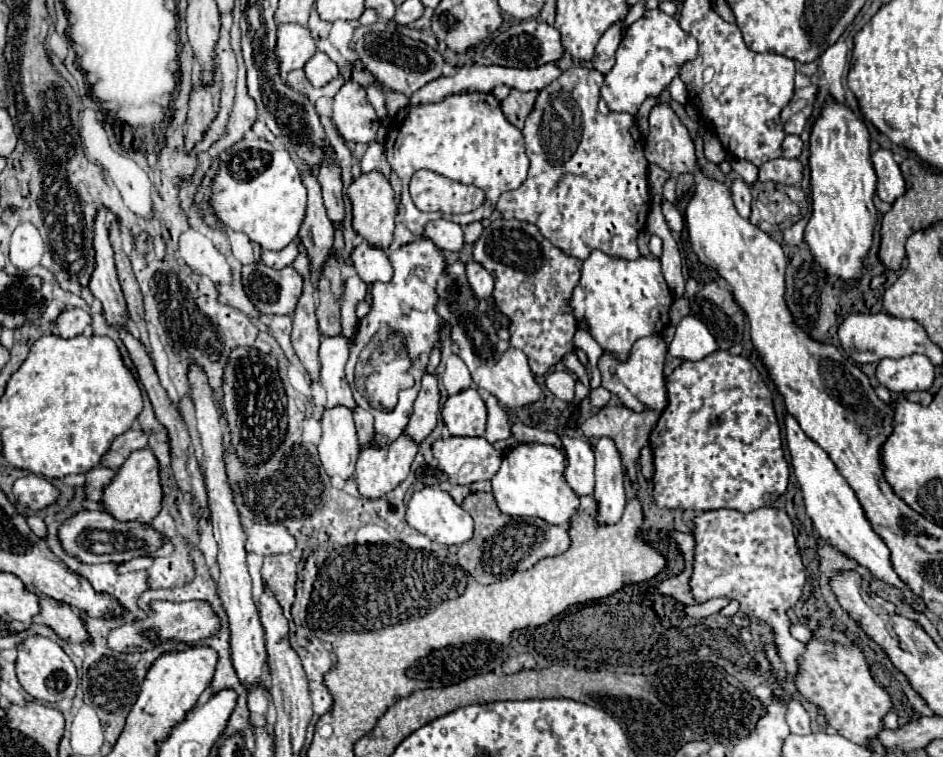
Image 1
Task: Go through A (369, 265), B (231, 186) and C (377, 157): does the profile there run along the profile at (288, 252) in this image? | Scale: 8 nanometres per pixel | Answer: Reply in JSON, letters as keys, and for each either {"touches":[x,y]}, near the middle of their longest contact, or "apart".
{"A":"apart","B":{"touches":[279,249]},"C":"apart"}

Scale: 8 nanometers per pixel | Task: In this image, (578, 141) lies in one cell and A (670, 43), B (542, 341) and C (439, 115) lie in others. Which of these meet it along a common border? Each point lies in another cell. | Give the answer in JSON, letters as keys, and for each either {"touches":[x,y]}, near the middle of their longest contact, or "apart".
{"A":{"touches":[623,111]},"B":{"touches":[543,236]},"C":{"touches":[526,174]}}

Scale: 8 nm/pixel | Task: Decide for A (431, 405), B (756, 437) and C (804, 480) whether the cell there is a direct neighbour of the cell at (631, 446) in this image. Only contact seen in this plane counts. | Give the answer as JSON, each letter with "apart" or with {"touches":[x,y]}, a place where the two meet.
{"A":"apart","B":{"touches":[653,428]},"C":"apart"}

